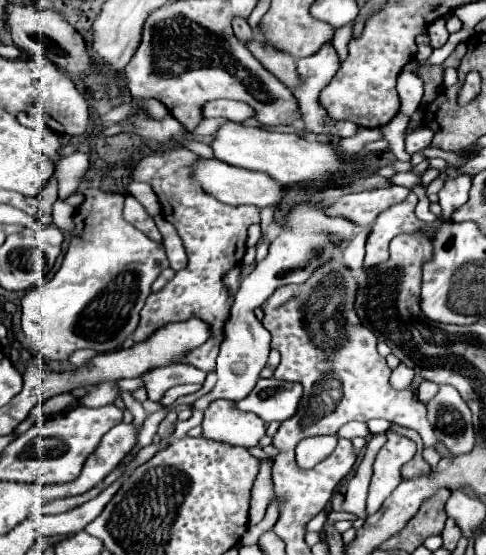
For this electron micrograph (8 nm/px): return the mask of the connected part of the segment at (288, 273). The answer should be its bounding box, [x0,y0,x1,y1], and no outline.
[193,201,359,410]

